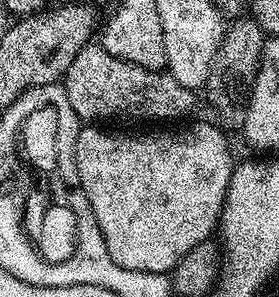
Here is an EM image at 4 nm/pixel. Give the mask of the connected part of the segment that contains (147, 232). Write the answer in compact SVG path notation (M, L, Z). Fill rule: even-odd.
M214 122L194 124L179 132L142 132L139 136L105 132L102 128L105 127L79 127L73 142L78 182L88 198L88 206L92 206L100 234L104 234L104 246L108 246L108 254L112 254L116 266L169 274L192 246L211 239L219 227L228 182L236 163L235 157L230 157L227 133Z

